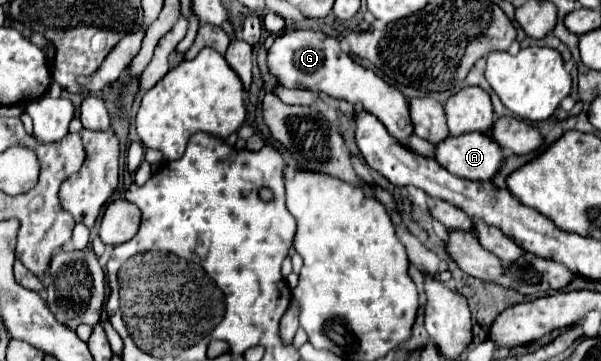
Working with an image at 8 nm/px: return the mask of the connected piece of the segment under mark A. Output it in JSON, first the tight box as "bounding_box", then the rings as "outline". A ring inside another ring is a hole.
{"bounding_box":[435,133,505,181],"outline":[[[483,133],[447,137],[447,141],[435,145],[435,159],[449,173],[471,181],[491,181],[505,165],[503,149]]]}

